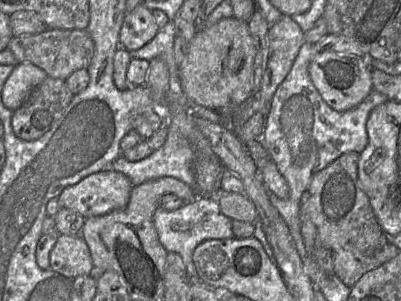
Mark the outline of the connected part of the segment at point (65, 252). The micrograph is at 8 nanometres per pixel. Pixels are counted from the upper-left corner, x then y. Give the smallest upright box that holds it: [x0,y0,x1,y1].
[49,234,95,279]

